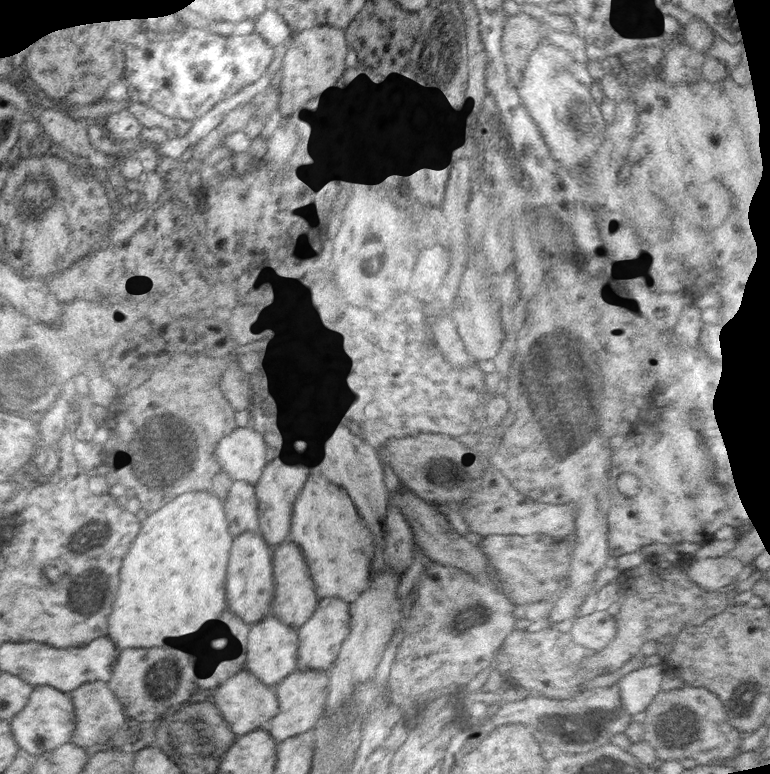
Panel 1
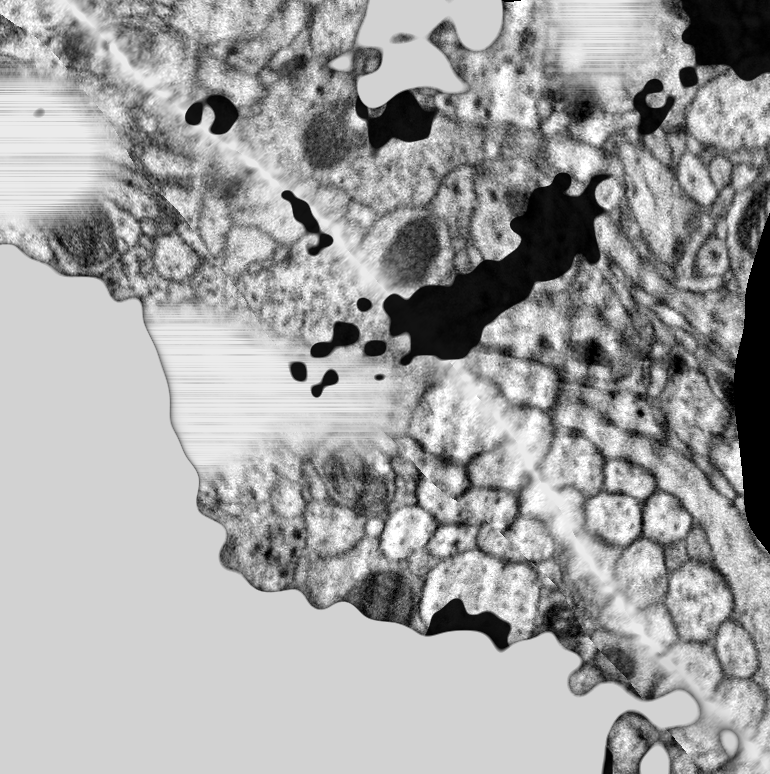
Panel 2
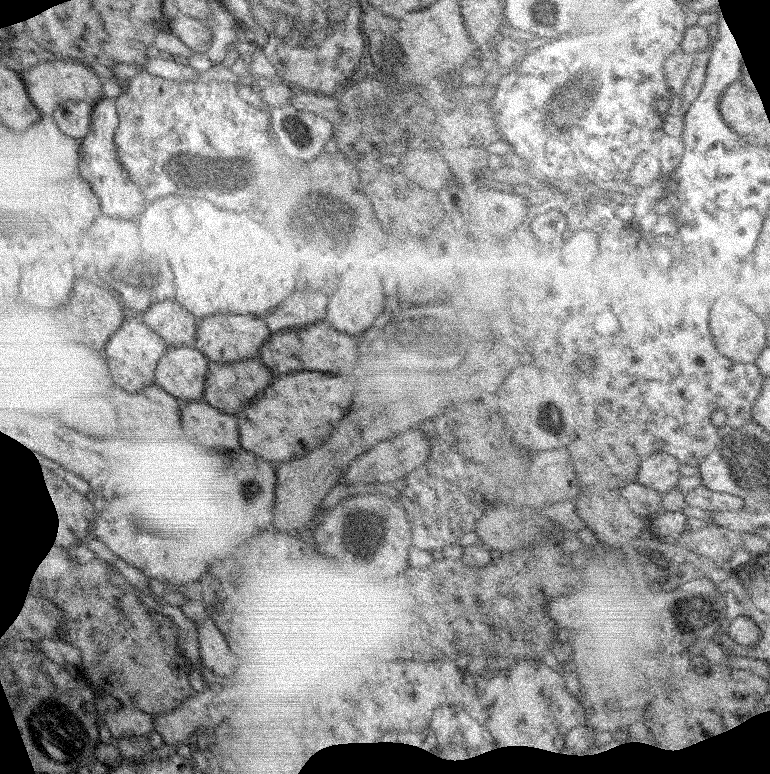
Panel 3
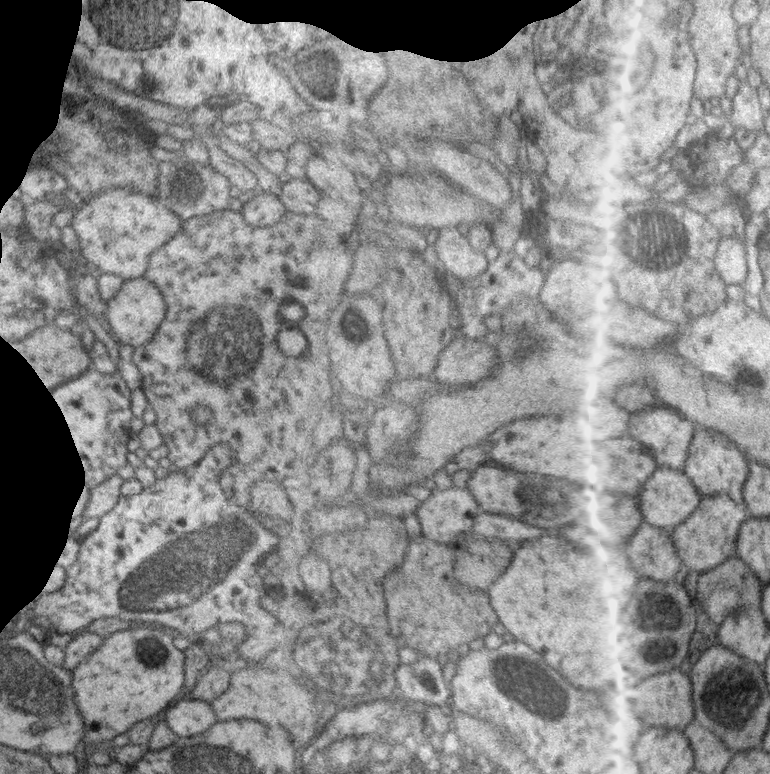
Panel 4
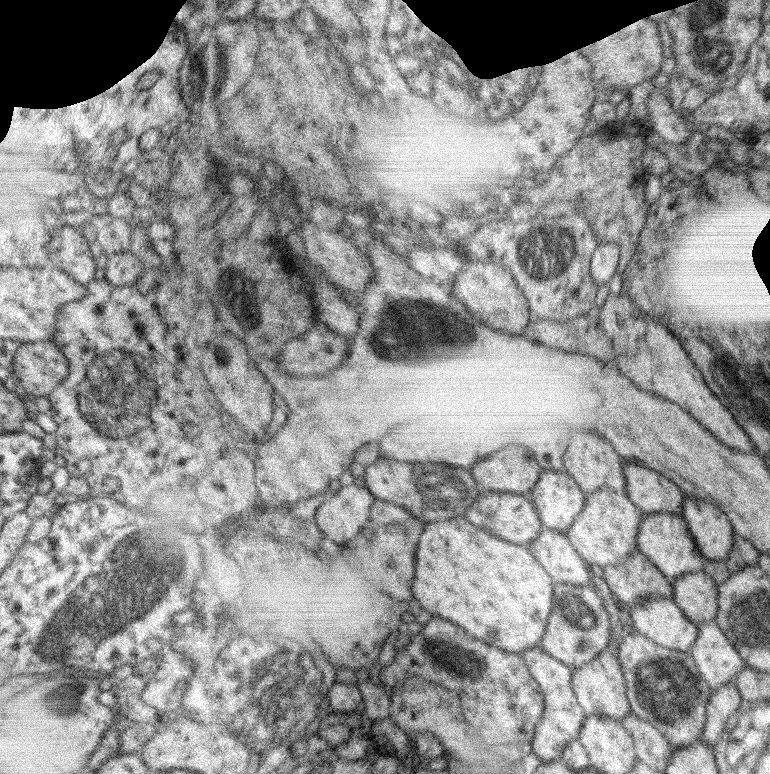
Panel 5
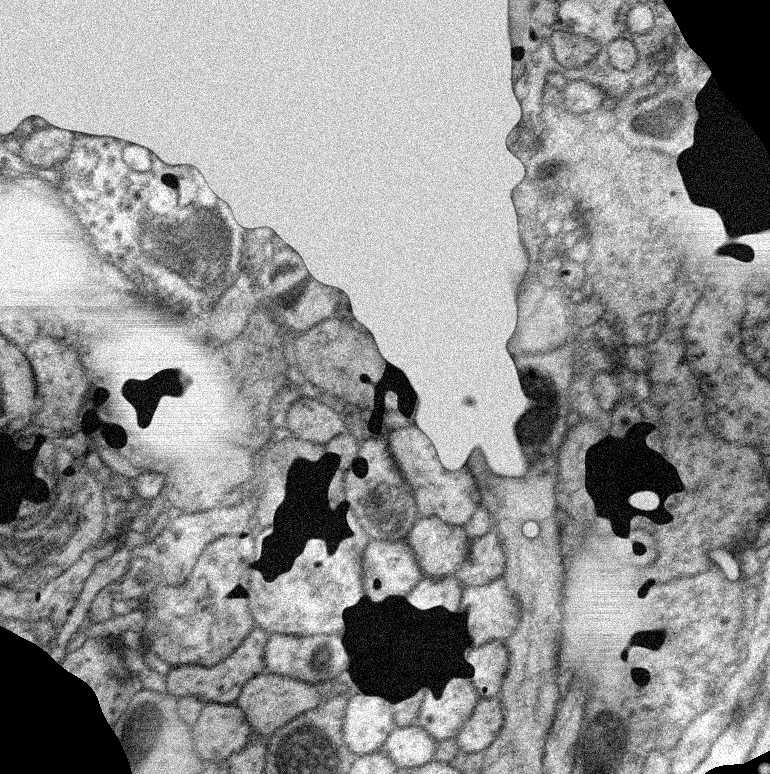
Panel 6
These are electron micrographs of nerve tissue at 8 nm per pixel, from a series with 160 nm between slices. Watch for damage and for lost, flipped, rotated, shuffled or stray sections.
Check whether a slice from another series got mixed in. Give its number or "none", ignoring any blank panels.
none

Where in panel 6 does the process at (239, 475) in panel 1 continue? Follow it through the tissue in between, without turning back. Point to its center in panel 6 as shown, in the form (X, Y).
(312, 422)

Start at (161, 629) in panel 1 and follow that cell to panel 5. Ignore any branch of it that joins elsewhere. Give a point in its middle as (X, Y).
(493, 586)

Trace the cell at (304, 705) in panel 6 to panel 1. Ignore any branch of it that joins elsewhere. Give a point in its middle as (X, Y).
(98, 716)

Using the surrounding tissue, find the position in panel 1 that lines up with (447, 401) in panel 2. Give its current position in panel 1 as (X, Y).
(340, 499)

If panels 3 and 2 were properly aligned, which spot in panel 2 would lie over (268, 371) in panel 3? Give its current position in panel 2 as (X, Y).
(466, 468)

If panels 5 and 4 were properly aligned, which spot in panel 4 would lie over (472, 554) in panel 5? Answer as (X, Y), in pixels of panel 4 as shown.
(568, 576)

